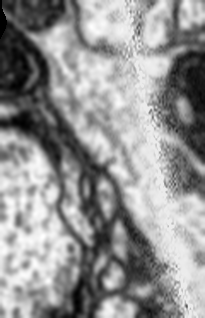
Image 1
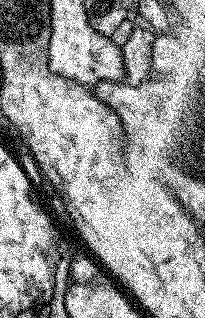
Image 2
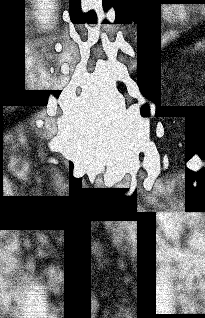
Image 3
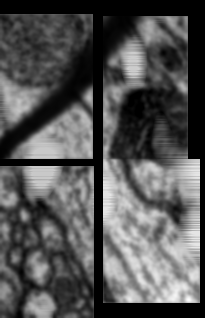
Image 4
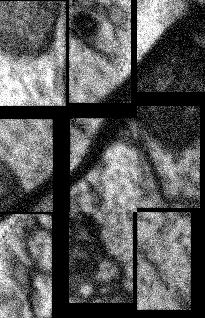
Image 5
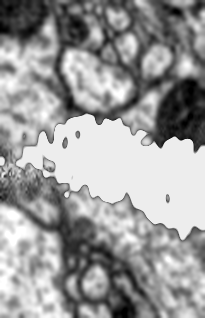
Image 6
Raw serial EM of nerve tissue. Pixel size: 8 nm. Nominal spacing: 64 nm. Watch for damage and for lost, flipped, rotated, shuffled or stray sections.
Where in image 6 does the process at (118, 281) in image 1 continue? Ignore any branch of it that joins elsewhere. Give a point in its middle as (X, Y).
(96, 283)

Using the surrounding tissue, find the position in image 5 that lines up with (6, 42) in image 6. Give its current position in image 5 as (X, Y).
(26, 50)

